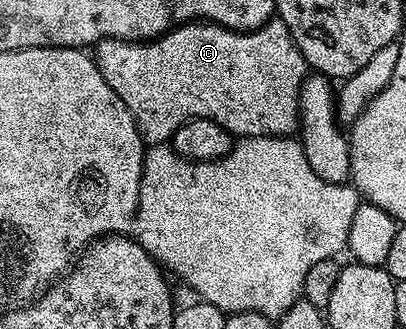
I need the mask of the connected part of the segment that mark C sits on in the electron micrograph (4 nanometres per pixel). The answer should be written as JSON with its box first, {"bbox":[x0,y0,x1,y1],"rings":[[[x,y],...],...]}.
{"bbox":[94,20,310,146],"rings":[[[273,20],[265,26],[258,26],[251,30],[228,30],[224,26],[215,26],[212,22],[185,22],[184,25],[175,26],[168,33],[152,39],[151,42],[127,42],[121,38],[104,38],[95,43],[94,57],[102,76],[106,76],[106,84],[110,84],[110,88],[118,92],[122,104],[130,108],[130,116],[134,116],[134,124],[148,146],[167,143],[181,125],[195,118],[208,118],[210,121],[216,121],[222,128],[228,130],[229,134],[240,138],[257,138],[258,136],[282,138],[297,133],[300,124],[300,89],[310,73],[310,67],[308,61],[302,56],[298,44],[292,39],[288,25],[279,20]]]}

